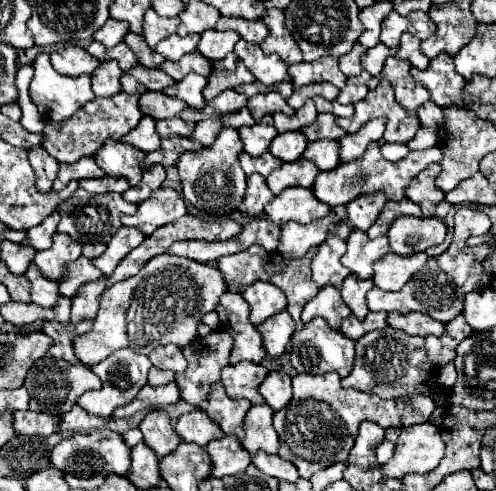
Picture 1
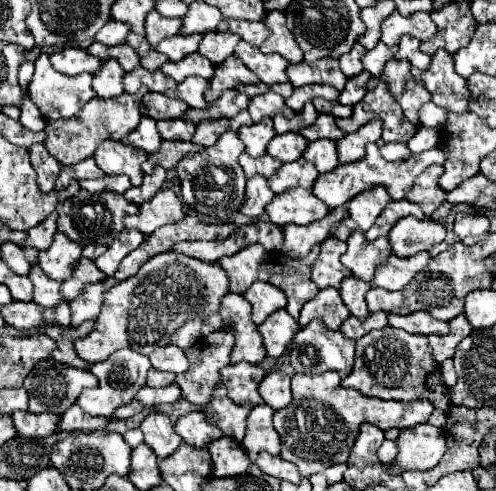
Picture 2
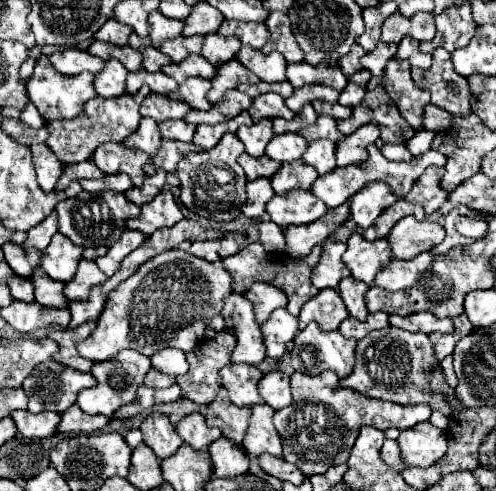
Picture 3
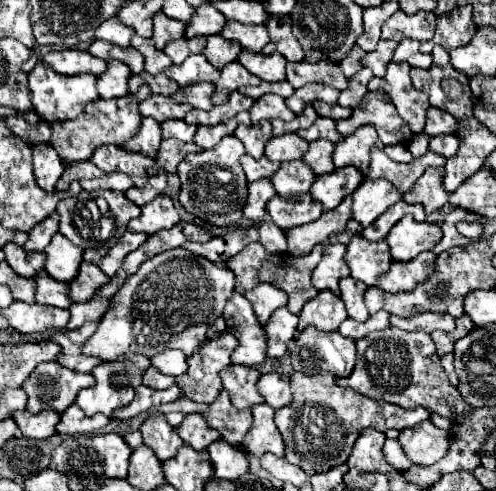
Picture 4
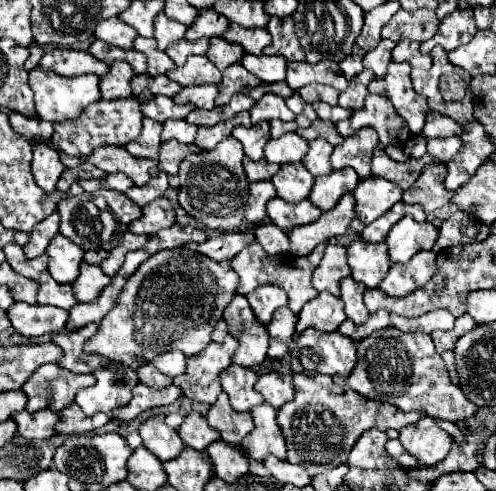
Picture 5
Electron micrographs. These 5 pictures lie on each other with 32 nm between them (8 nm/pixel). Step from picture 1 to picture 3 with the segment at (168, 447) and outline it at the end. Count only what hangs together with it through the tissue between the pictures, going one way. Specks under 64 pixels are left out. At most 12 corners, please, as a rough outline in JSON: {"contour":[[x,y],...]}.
{"contour":[[152,412],[140,426],[144,444],[160,460],[184,444],[166,414]]}

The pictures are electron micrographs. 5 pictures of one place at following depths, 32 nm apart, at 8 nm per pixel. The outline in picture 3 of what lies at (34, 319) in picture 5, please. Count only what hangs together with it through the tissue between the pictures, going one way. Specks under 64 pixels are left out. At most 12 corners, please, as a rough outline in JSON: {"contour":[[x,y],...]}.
{"contour":[[12,302],[4,320],[18,332],[66,328],[68,308]]}

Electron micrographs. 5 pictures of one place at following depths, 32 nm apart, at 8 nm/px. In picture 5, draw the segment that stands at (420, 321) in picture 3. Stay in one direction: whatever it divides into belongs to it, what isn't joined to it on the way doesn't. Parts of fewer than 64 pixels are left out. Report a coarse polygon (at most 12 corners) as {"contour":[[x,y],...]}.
{"contour":[[448,310],[426,312],[418,318],[392,314],[394,328],[432,334],[452,330],[456,318]]}

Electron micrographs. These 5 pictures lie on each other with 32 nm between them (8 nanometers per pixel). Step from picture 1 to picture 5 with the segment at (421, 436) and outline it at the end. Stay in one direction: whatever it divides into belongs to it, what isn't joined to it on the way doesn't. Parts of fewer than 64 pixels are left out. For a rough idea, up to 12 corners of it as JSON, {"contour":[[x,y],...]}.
{"contour":[[430,416],[402,428],[402,446],[434,466],[454,444]]}

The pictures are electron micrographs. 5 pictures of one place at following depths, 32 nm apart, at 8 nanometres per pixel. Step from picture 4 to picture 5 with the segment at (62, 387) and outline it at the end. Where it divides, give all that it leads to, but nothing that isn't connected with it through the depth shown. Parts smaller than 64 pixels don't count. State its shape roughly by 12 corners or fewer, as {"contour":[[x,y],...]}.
{"contour":[[44,364],[22,390],[26,410],[60,412],[94,376]]}

